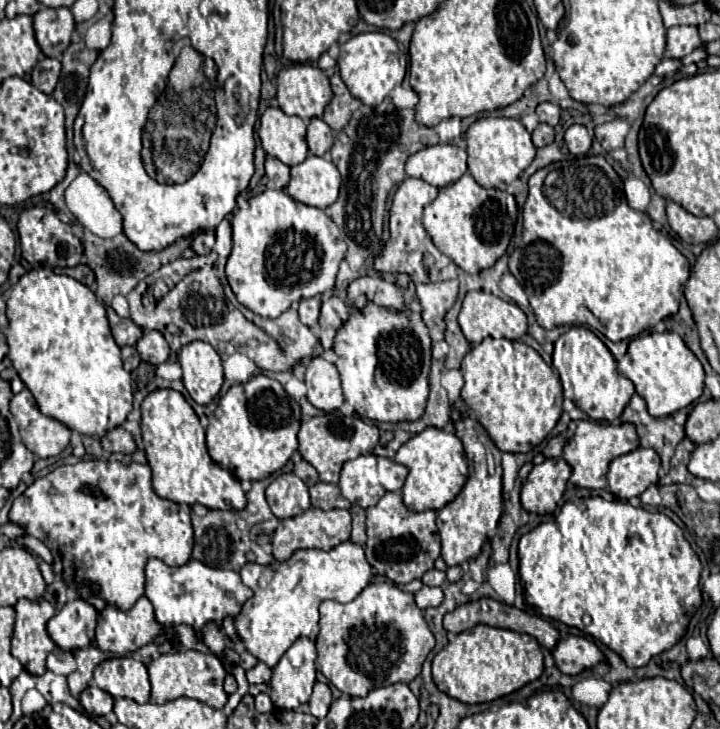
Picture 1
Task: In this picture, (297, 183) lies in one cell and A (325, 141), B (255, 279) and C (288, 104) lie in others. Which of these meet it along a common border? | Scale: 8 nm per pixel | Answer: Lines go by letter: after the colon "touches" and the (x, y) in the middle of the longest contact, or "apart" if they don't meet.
A: touches (317, 155)
B: touches (303, 202)
C: apart

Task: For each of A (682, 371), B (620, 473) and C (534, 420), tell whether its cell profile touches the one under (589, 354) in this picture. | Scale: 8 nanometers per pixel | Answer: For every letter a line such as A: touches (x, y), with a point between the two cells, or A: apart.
A: touches (626, 376)
B: apart
C: touches (559, 380)

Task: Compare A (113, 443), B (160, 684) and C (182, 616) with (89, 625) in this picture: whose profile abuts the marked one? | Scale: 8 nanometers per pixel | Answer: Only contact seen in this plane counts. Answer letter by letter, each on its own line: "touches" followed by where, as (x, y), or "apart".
A: apart
B: apart
C: apart

